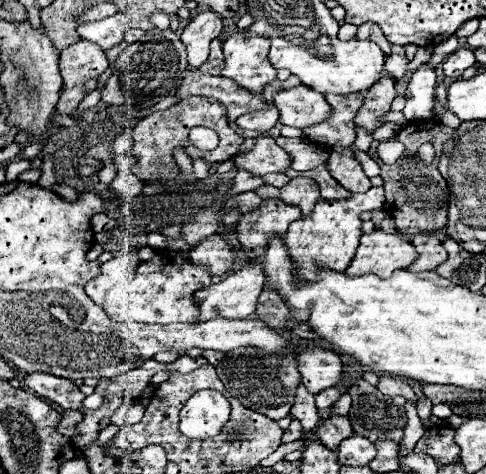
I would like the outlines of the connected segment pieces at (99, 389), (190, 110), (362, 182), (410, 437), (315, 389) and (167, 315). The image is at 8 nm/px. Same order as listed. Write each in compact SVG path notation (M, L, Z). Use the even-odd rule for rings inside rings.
M100 380L100 384L96 386L96 394L92 394L92 396L88 396L82 404L84 404L84 408L88 408L88 410L96 410L100 404L102 404L102 400L104 400L104 396L102 396L102 392L104 392L104 386L108 384L108 380Z
M190 96L190 98L170 106L168 110L154 112L154 114L138 120L138 124L134 126L134 146L132 146L130 154L136 158L136 170L134 172L138 178L142 178L142 182L168 182L168 180L178 178L178 174L174 174L174 172L178 172L178 164L174 160L176 148L184 148L192 160L204 158L208 164L216 164L216 162L224 162L224 160L236 156L242 142L244 142L244 138L230 128L224 106L220 102L212 102L204 96ZM192 126L212 128L220 138L216 150L206 152L206 150L192 146L188 140L188 132Z
M332 148L330 158L328 158L328 170L332 178L352 194L356 192L366 192L370 190L370 178L362 172L360 162L354 158L352 150L348 148Z
M407 401L405 411L408 418L404 428L404 437L400 445L400 454L407 455L413 451L418 440L424 435L424 428L421 419L417 415L417 401Z
M304 348L300 350L300 374L304 386L312 394L320 394L340 382L342 360L332 350Z
M162 250L156 252L148 262L142 262L136 270L132 284L120 294L106 298L104 312L116 322L150 322L150 324L196 324L200 308L194 300L194 292L212 284L210 270L206 266L196 266L182 252Z

